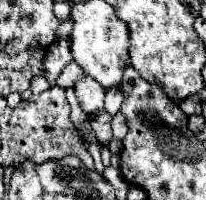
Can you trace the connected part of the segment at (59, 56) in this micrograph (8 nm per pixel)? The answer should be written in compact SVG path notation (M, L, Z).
M70 36L56 40L44 58L44 66L46 66L46 78L50 80L50 84L56 84L58 74L62 72L62 68L72 60L72 52L70 52Z

